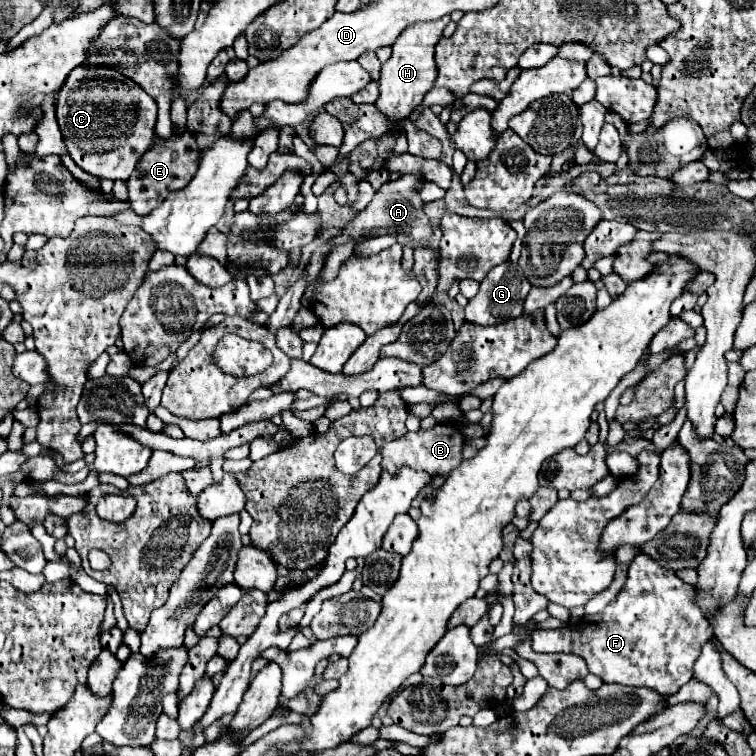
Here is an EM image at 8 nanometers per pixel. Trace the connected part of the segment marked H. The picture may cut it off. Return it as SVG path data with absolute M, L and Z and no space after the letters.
M449 17L437 19L437 21L425 21L417 23L413 27L407 27L399 39L393 43L393 53L391 59L387 59L381 65L381 79L379 79L379 99L375 101L377 109L383 111L389 117L389 129L391 131L401 131L401 127L395 123L399 119L407 119L409 113L423 101L423 95L433 87L435 83L435 61L433 61L433 51L437 41L443 37L443 29L449 23Z

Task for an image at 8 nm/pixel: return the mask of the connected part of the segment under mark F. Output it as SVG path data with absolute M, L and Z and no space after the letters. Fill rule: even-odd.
M637 555L633 563L629 565L627 581L617 595L613 603L609 603L601 613L587 615L585 621L589 625L583 625L581 631L571 629L553 629L535 631L533 647L535 651L561 651L561 653L575 653L581 655L587 661L587 667L593 675L599 675L605 683L621 683L621 685L633 685L633 687L651 687L659 691L661 695L673 695L677 693L691 677L693 677L693 663L701 655L701 647L709 637L713 637L713 629L707 621L707 617L701 613L699 605L695 603L695 587L683 583L677 579L673 571L667 571L659 567L653 559L647 559L647 555Z

